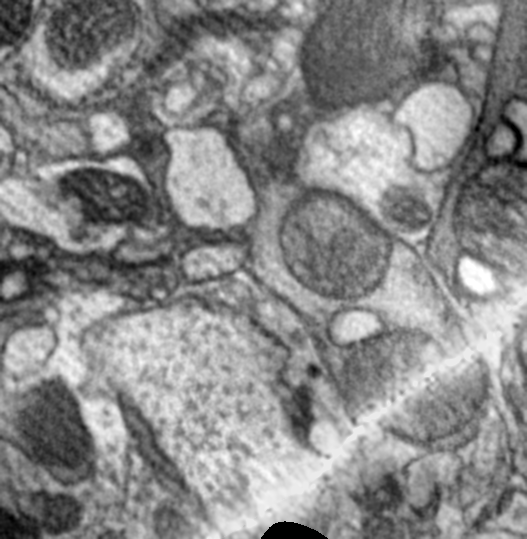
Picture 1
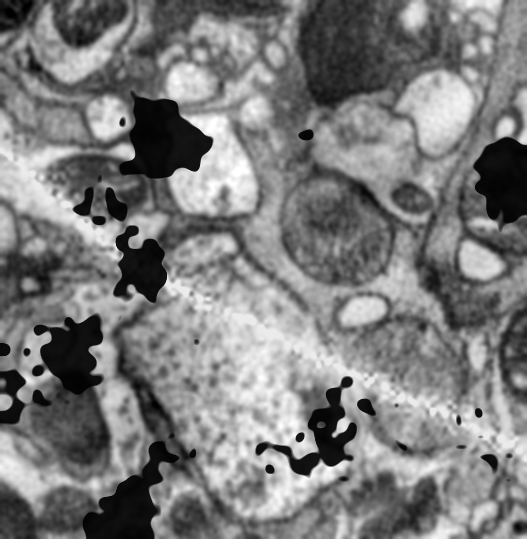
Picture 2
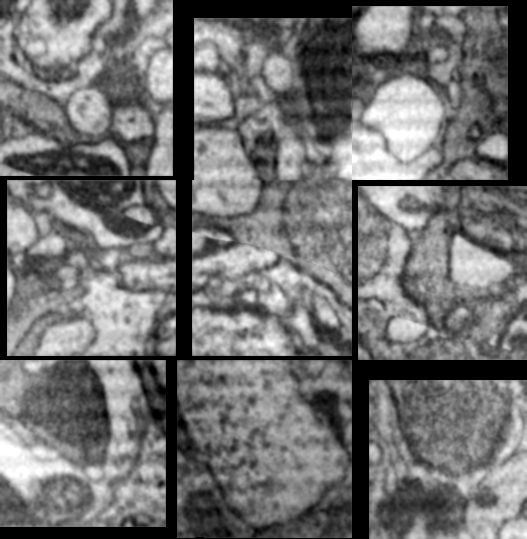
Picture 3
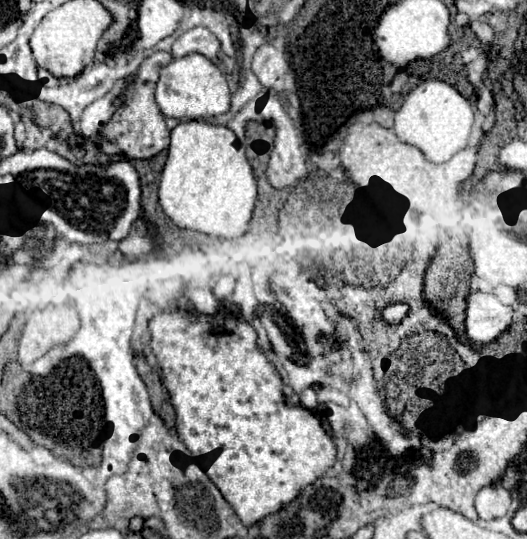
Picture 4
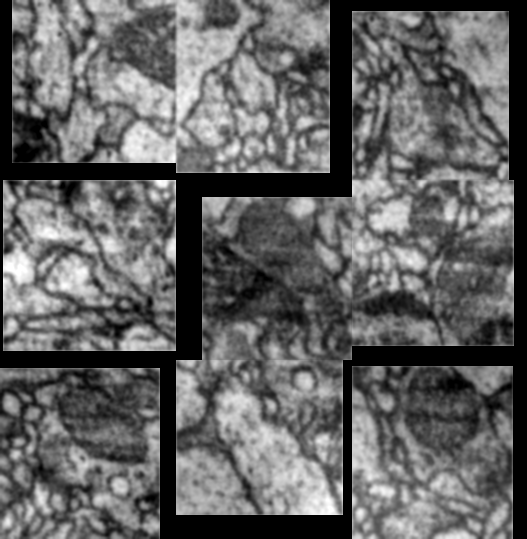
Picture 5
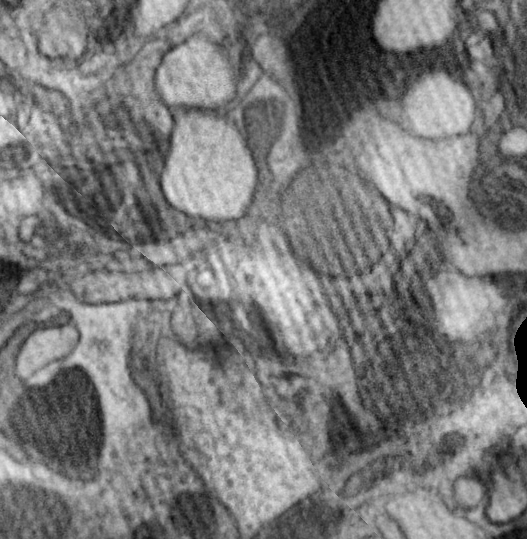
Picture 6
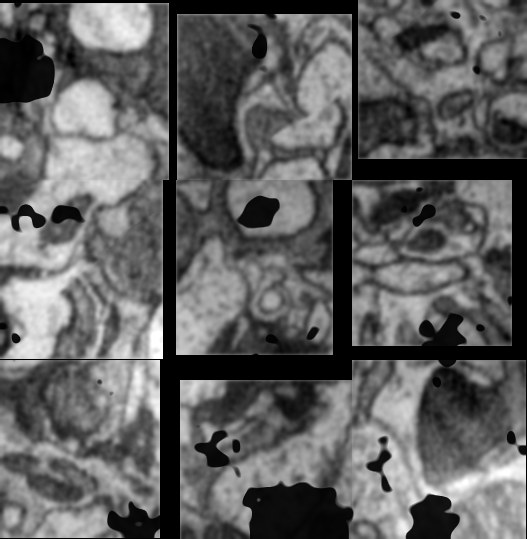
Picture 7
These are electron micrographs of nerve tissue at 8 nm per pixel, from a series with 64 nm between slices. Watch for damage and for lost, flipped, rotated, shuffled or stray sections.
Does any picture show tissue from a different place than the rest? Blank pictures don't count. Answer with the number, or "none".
5

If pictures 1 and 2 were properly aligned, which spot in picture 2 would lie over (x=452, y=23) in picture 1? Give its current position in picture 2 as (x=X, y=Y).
(x=454, y=9)

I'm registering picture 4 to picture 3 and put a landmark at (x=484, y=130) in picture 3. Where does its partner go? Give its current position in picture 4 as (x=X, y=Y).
(x=512, y=133)

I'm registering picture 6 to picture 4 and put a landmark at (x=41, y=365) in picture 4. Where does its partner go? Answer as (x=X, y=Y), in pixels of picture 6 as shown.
(x=39, y=379)

